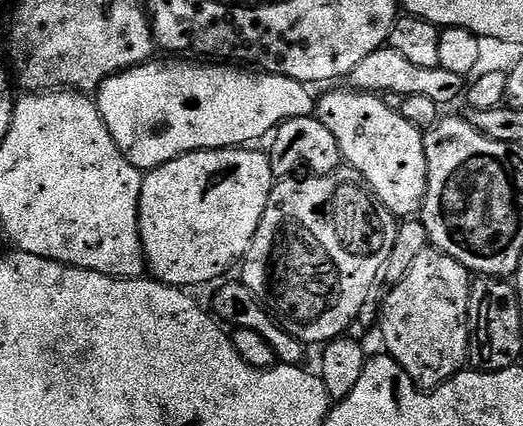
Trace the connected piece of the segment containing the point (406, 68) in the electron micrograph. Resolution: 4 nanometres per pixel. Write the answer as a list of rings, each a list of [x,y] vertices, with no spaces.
[[[391,46],[378,47],[357,69],[353,69],[349,76],[350,86],[356,91],[374,93],[380,97],[391,95],[412,95],[415,99],[428,99],[431,103],[451,103],[462,96],[465,91],[464,76],[449,73],[449,69],[434,67],[424,69],[421,65],[412,65],[401,53],[397,53]]]

